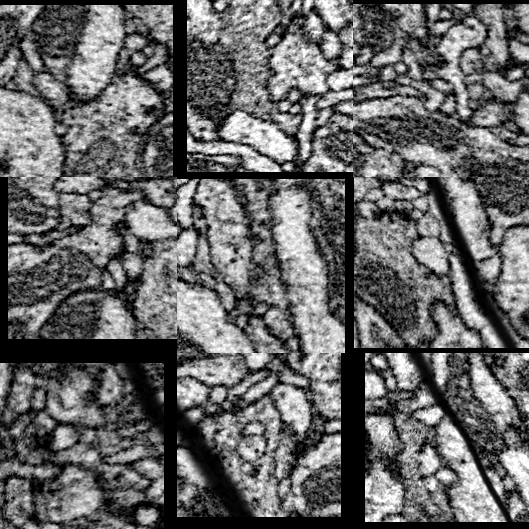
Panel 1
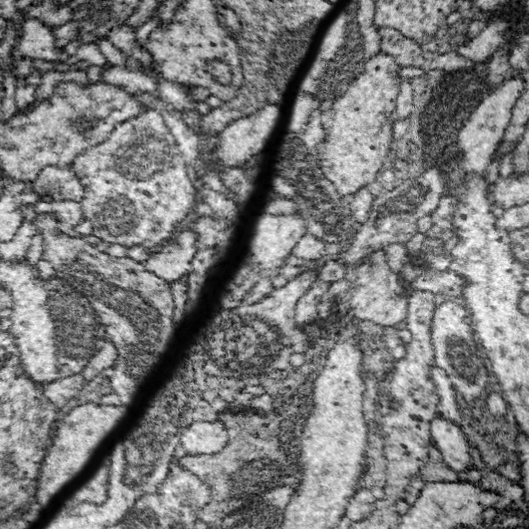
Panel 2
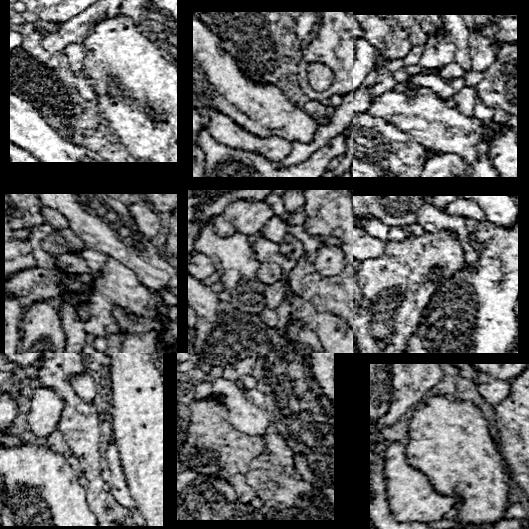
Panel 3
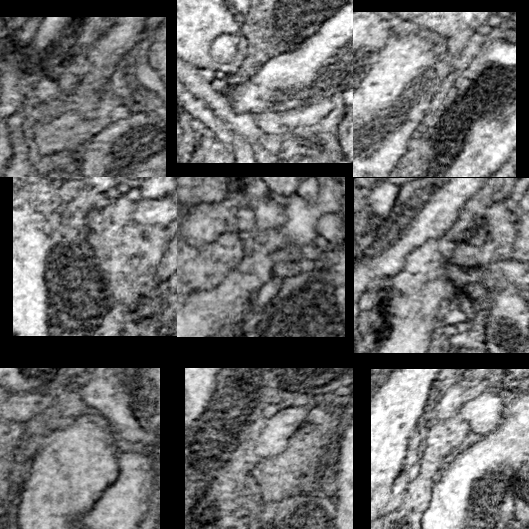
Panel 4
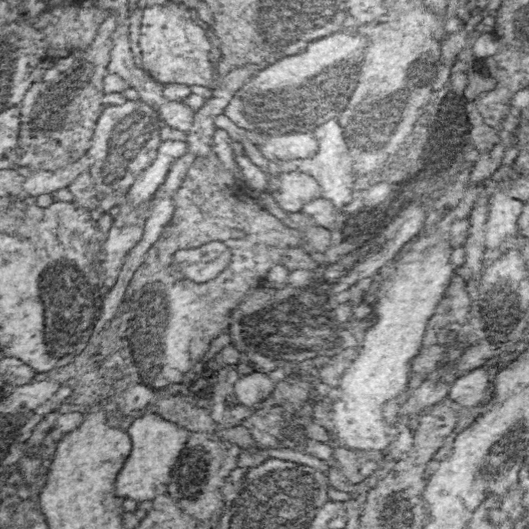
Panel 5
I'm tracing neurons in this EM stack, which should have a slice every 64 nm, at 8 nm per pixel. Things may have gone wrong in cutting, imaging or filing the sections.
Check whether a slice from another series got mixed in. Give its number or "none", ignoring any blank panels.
none

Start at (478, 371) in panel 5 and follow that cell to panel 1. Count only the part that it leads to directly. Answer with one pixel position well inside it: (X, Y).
(186, 248)

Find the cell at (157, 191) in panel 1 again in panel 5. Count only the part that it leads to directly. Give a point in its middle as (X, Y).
(2, 127)

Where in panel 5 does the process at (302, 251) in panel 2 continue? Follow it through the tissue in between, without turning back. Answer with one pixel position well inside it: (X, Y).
(317, 239)

